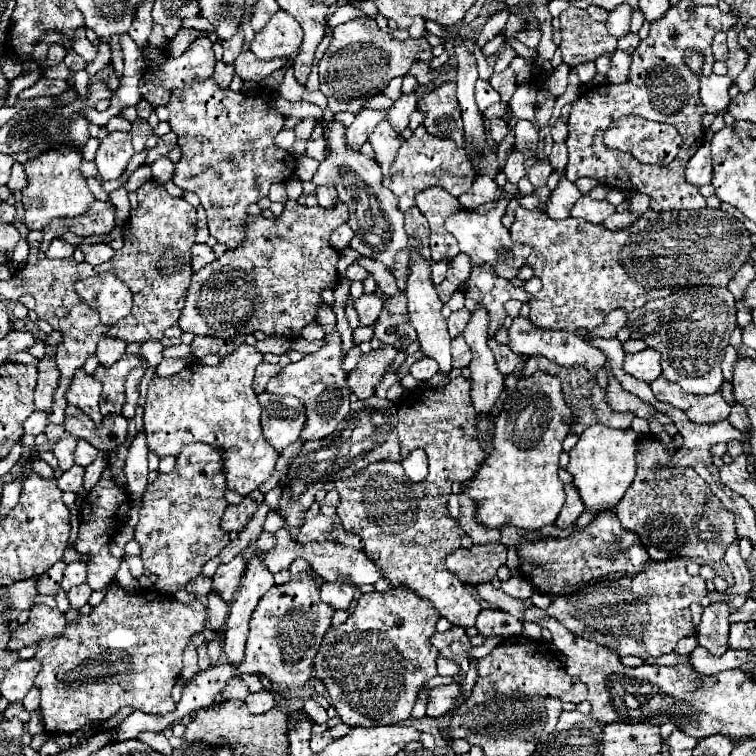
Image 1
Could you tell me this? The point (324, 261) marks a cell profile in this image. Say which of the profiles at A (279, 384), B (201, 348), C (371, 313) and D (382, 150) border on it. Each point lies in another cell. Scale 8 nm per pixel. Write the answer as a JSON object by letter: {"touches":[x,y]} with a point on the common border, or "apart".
{"A":{"touches":[317,311]},"B":{"touches":[203,335]},"C":"apart","D":"apart"}

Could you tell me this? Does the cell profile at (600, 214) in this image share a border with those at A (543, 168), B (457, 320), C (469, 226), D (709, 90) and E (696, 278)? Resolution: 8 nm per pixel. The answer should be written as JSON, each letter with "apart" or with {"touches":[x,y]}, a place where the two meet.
{"A":"apart","B":"apart","C":"apart","D":"apart","E":{"touches":[586,220]}}

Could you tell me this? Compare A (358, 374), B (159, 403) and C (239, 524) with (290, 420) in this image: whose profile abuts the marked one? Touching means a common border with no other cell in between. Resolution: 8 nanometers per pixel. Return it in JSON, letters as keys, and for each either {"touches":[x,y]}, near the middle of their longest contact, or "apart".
{"A":"apart","B":{"touches":[261,427]},"C":"apart"}

